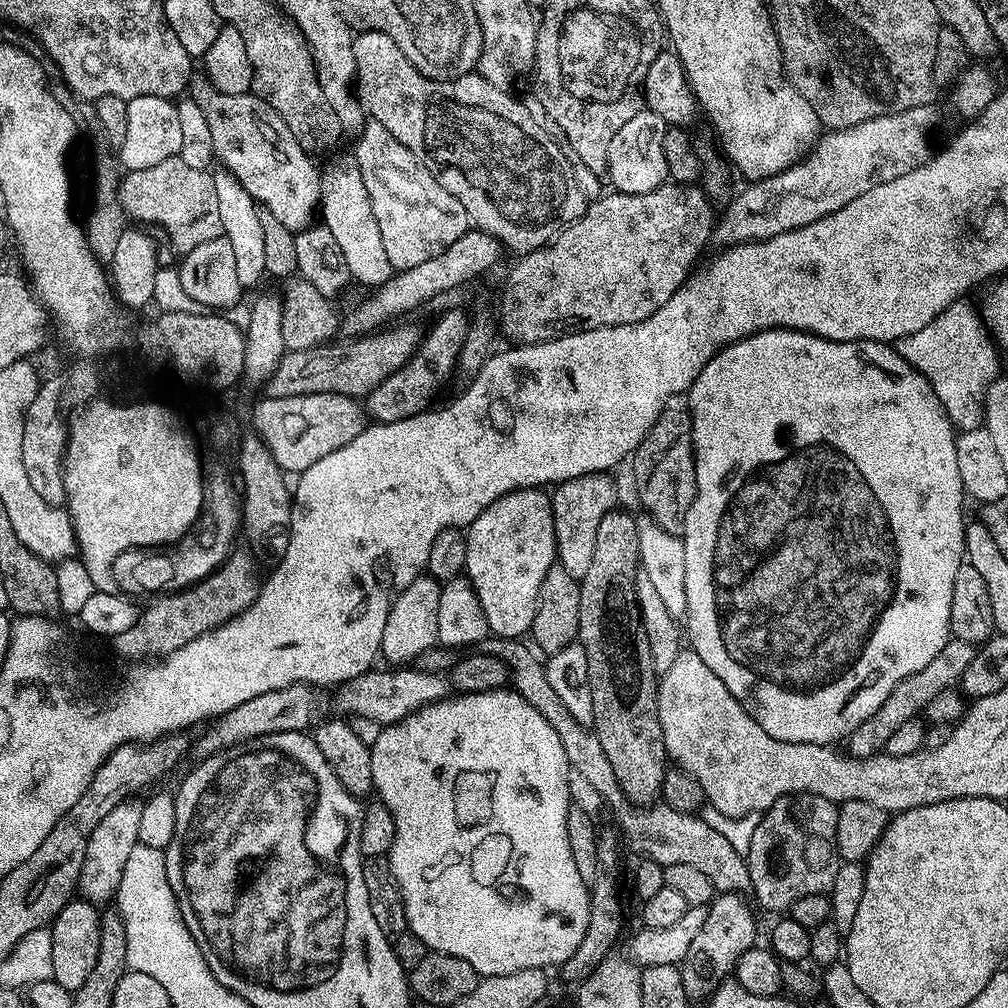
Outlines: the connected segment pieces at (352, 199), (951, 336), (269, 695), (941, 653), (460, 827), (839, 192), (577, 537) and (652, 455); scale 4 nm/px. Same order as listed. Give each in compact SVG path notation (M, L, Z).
M348 152L335 156L329 157L330 160L321 167L320 216L330 234L337 239L350 268L352 280L376 288L393 276L394 269L386 255L382 232L374 217L373 207L370 206L369 194L355 155Z
M957 302L934 318L918 334L895 341L894 347L914 370L930 382L934 394L942 402L952 427L969 432L984 424L984 396L993 380L997 379L1001 353L983 319L968 302Z
M291 684L278 690L270 690L266 694L258 694L258 698L250 698L242 706L225 712L215 722L216 729L212 736L201 742L200 748L204 754L215 754L242 740L251 740L254 736L265 736L270 732L299 732L308 730L317 723L320 708L320 696L315 687L310 684Z
M949 638L942 646L942 650L938 650L938 654L934 654L934 658L930 658L928 665L922 666L922 670L918 670L918 674L910 674L910 678L902 678L902 682L898 682L898 686L894 686L894 690L888 695L886 702L882 702L882 706L878 706L878 710L874 710L874 714L870 714L870 718L866 718L866 722L862 722L862 726L858 726L852 731L851 736L846 740L849 748L847 751L857 760L867 760L881 753L886 742L890 742L890 737L894 735L894 730L899 730L905 722L917 719L923 713L924 707L938 693L953 687L959 681L966 666L970 666L970 662L974 662L976 649L977 645L970 642Z
M507 687L494 688L486 692L464 692L457 700L445 698L437 704L421 708L405 720L381 727L372 748L370 770L375 795L392 811L396 823L396 837L386 857L392 877L400 888L404 913L408 919L407 931L413 932L433 952L450 954L462 958L474 966L482 978L518 974L531 968L551 969L551 964L563 966L574 954L590 919L590 884L578 874L574 866L574 854L570 854L570 842L566 838L566 814L568 801L568 764L566 751L562 748L558 734L546 719L525 698Z
M924 104L921 108L911 108L910 110L906 110L905 112L895 112L894 114L886 114L885 116L879 116L878 118L870 118L869 120L867 120L866 122L862 122L858 126L850 126L849 128L838 128L835 130L825 131L823 135L821 135L820 139L817 140L816 143L812 145L807 155L797 160L795 164L790 165L790 167L788 167L786 170L782 170L778 174L774 174L773 176L767 176L765 180L753 180L747 186L744 186L748 188L742 189L741 192L737 194L736 200L732 201L729 204L728 209L725 210L724 217L722 217L721 220L719 217L718 223L715 225L715 228L714 228L715 243L718 242L720 244L724 244L720 246L735 246L737 244L751 244L753 242L769 240L770 238L774 238L778 234L786 234L790 230L798 230L802 226L810 226L810 222L818 222L818 218L826 218L826 214L834 214L834 210L842 210L842 206L846 206L850 202L854 202L854 198L862 198L862 194L866 194L866 190L874 190L874 186L882 186L886 182L894 182L894 178L902 178L902 174L910 174L914 170L918 170L919 168L923 166L923 164L927 164L930 159L930 151L928 152L928 139L931 138L932 127L934 127L936 124L936 112L934 109L935 107L933 107L932 104Z
M596 472L592 476L579 476L555 485L551 493L554 538L556 539L556 564L577 582L584 579L590 562L594 559L594 538L598 522L617 507L616 484L611 475Z
M665 410L632 453L632 472L641 508L666 533L679 535L696 496L695 452L692 449L692 417L686 410Z

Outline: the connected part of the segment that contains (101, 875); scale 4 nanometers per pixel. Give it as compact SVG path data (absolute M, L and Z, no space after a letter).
M129 798L114 806L114 810L110 810L110 814L106 814L106 818L102 818L98 826L94 826L86 842L86 858L80 871L78 892L83 899L97 906L104 906L107 905L104 904L107 900L109 902L115 897L122 882L122 870L126 870L126 862L130 859L130 850L140 843L139 826L143 810L144 805L140 800Z

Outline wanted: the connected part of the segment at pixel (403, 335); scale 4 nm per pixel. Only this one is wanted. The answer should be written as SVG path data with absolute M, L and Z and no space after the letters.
M404 324L401 328L391 328L365 335L363 338L353 339L341 352L324 352L328 350L286 351L281 361L278 362L277 368L263 381L263 395L265 397L273 396L274 398L294 398L302 394L338 394L339 396L353 398L365 397L374 386L378 386L387 376L394 374L405 364L412 353L416 351L416 345L422 339L419 330L417 332L412 324Z

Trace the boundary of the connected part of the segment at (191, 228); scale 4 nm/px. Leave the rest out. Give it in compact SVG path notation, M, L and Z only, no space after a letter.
M179 155L158 162L158 166L146 166L146 170L125 171L120 182L120 198L129 221L157 224L177 253L187 254L202 246L202 242L221 239L222 218L218 214L213 173L186 166Z

